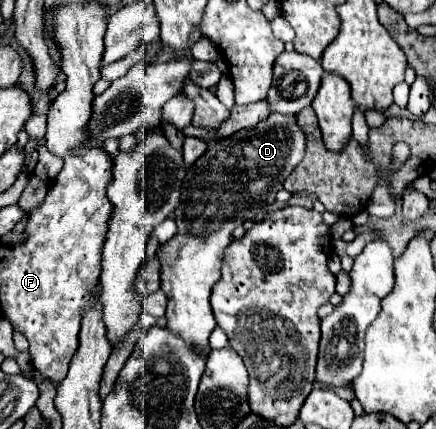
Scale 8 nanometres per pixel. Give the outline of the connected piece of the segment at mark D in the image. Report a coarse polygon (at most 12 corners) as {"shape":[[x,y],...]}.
{"shape":[[270,114],[186,168],[178,234],[158,248],[166,328],[208,354],[232,232],[304,158]]}

